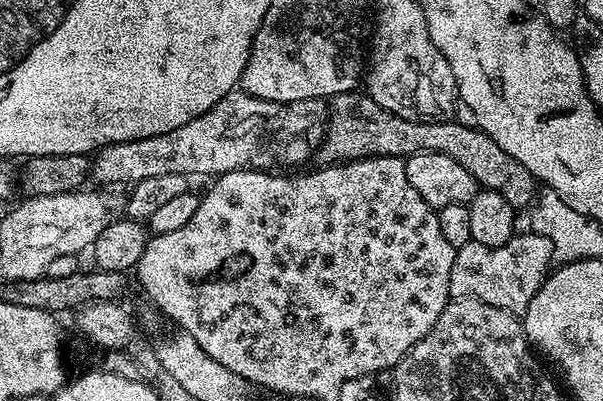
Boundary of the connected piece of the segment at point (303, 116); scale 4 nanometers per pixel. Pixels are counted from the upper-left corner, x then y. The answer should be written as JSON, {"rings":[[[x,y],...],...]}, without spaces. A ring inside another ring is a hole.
{"rings":[[[238,88],[232,90],[215,108],[211,108],[203,116],[183,124],[183,128],[175,128],[171,132],[163,132],[159,136],[147,136],[143,140],[131,140],[104,146],[92,155],[92,181],[101,186],[125,186],[132,188],[139,180],[151,180],[151,176],[167,176],[168,174],[209,174],[220,176],[232,170],[243,170],[254,165],[253,162],[265,150],[265,138],[269,138],[269,154],[281,164],[297,164],[315,154],[325,139],[325,127],[329,118],[330,107],[324,98],[299,100],[298,102],[268,102],[252,98],[250,94]]]}

